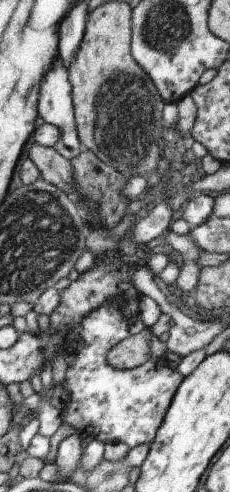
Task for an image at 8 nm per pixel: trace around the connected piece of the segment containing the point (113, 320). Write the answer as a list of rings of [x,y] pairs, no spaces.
[[[108,301],[106,305],[91,311],[80,324],[79,336],[85,346],[75,350],[76,360],[66,368],[61,382],[69,392],[69,401],[63,403],[61,422],[67,422],[79,431],[90,435],[102,443],[123,442],[129,449],[139,444],[149,444],[162,423],[171,397],[184,379],[177,371],[166,365],[157,368],[114,369],[104,359],[105,353],[119,343],[127,333],[127,319],[118,311],[118,301]]]

